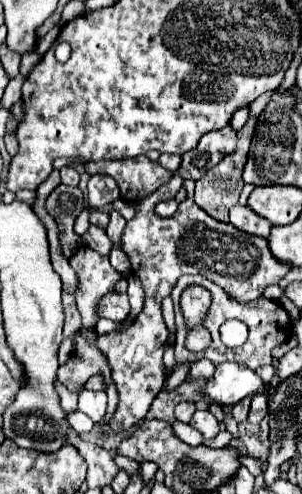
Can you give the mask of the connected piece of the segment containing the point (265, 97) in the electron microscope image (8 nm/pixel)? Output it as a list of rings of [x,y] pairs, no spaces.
[[[276,90],[266,92],[260,97],[258,97],[256,100],[254,100],[249,106],[249,116],[250,117],[256,117],[260,115],[260,113],[264,110],[264,107],[268,104],[268,101],[270,100],[270,97],[273,95],[273,93],[276,93]]]

